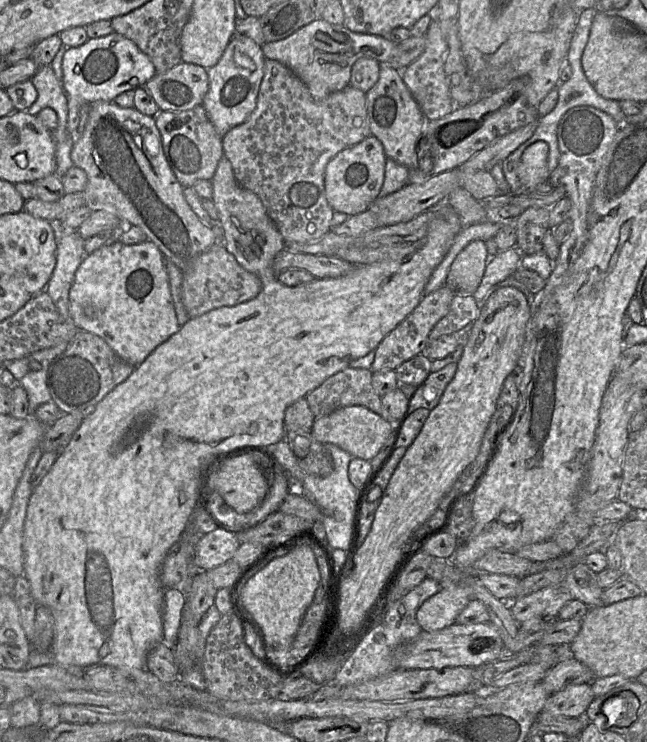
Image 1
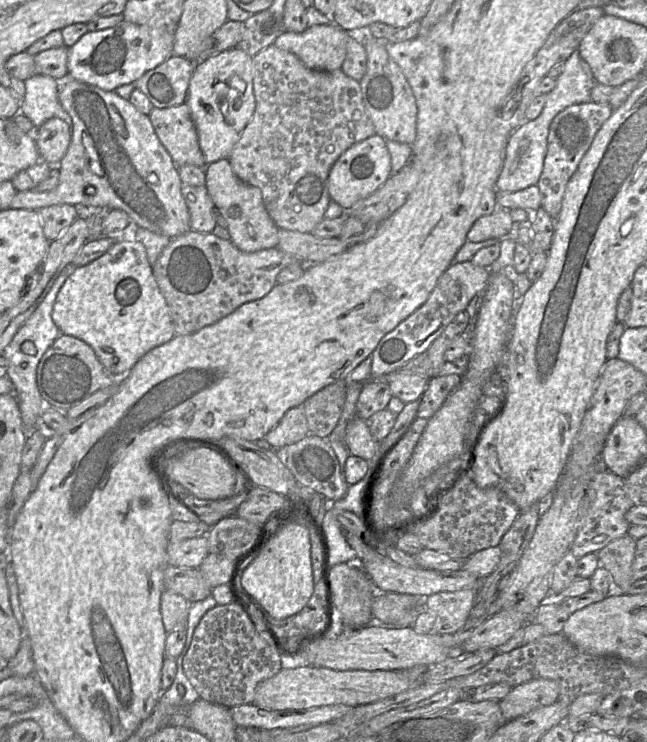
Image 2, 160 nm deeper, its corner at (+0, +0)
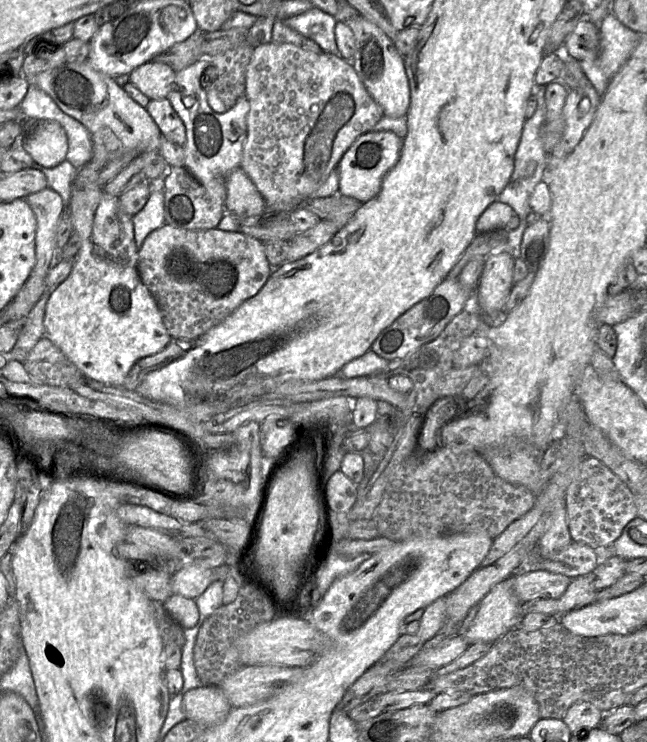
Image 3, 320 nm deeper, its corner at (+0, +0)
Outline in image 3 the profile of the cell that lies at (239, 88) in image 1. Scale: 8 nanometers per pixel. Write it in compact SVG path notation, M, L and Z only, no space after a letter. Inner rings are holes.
M206 60L197 62L176 72L175 80L167 99L182 119L186 128L184 166L208 191L217 204L225 204L226 178L230 171L240 168L243 146L247 138L246 118L250 104L245 95L223 113L215 112L208 104L201 77L209 66Z

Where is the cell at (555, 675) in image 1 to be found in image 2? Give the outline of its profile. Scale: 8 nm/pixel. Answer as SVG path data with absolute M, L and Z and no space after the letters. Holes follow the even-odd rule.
M532 679L512 687L499 706L505 722L523 716L534 709L548 706L558 700L559 686L550 679Z

